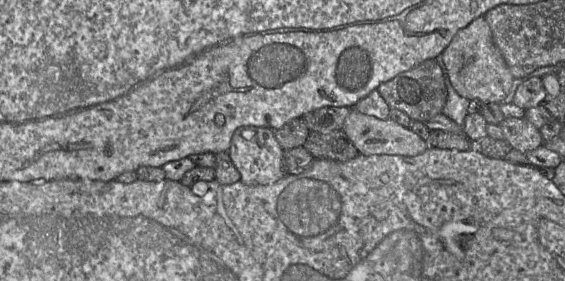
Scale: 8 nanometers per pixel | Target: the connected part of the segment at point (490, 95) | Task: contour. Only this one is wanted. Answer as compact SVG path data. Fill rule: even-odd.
M484 16L460 29L442 52L443 70L457 93L468 100L502 103L515 77L493 41L490 25Z

